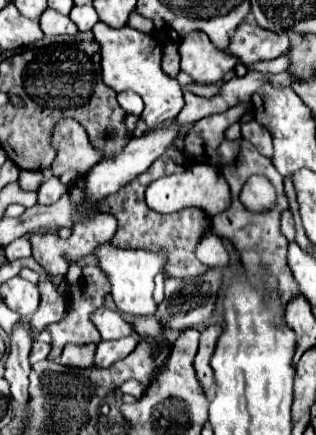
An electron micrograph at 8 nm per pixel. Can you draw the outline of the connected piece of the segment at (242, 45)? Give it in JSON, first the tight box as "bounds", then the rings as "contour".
{"bounds":[228,22,290,68],"contour":[[[244,22],[230,38],[228,52],[236,56],[246,68],[250,68],[256,62],[274,60],[286,54],[288,48],[290,48],[290,38],[286,34],[274,34],[270,30],[262,30],[260,26]]]}

